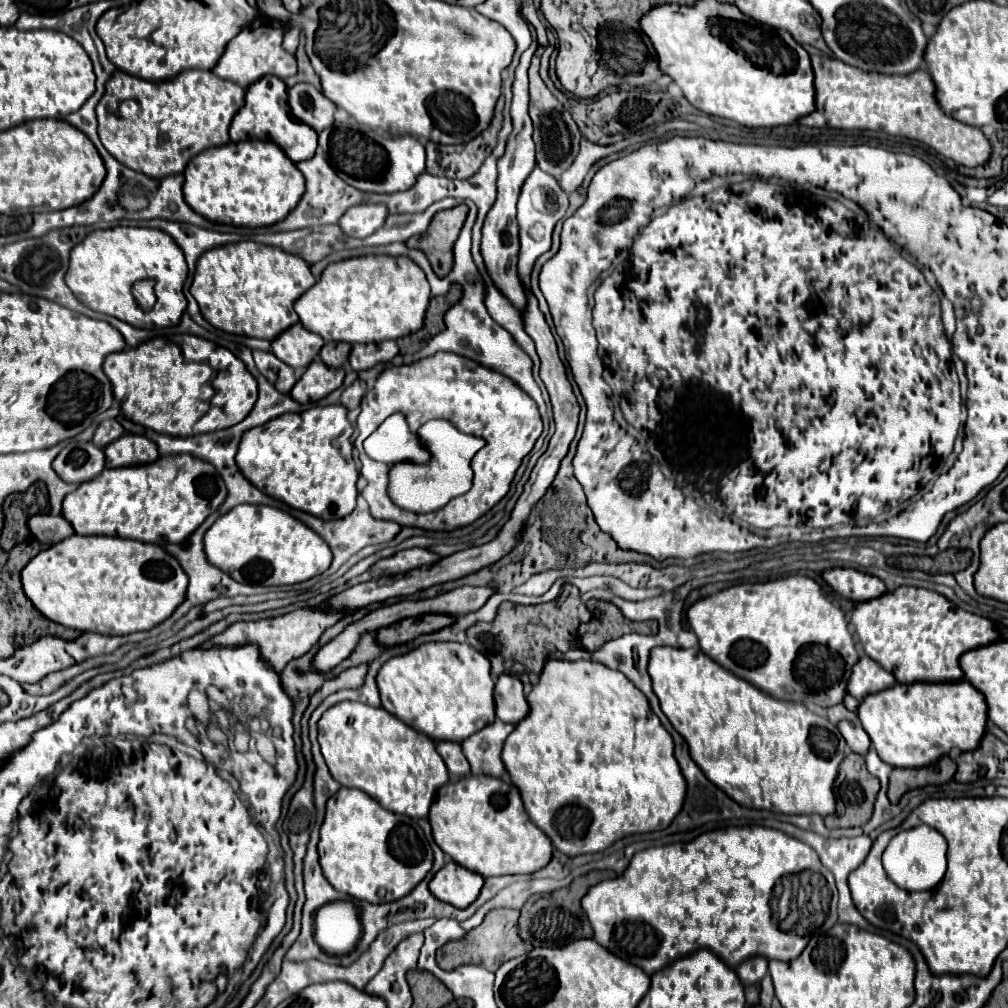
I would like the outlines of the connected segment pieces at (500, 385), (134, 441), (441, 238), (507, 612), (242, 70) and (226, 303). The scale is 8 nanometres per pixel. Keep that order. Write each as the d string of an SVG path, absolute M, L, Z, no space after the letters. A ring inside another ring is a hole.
M438 352L420 362L384 370L374 388L362 398L362 412L356 420L356 430L354 448L360 452L362 476L368 480L362 496L370 504L370 514L378 520L394 520L400 526L448 532L476 522L508 494L510 482L522 458L534 448L538 436L542 434L542 420L534 400L530 400L530 396L526 396L526 392L522 392L522 388L518 388L510 378L482 364L474 364L474 360L466 360L464 356ZM394 412L402 412L412 430L418 430L422 424L426 424L426 420L444 418L462 432L480 436L486 442L474 456L474 464L470 464L474 470L472 488L466 494L450 500L450 504L438 512L416 514L398 508L388 496L390 466L370 460L362 448L362 442Z
M124 434L122 438L114 440L114 444L110 444L104 452L106 452L106 468L146 464L154 462L160 456L154 442L136 434Z
M466 204L438 212L432 218L426 234L422 234L418 240L418 248L428 256L436 276L446 276L452 270L452 246L462 230L466 214Z
M564 584L562 594L538 606L520 606L514 602L502 602L494 622L478 622L468 630L468 644L482 652L492 662L492 674L540 674L544 660L554 650L568 652L572 642L578 640L578 626L588 622L592 614L580 600L580 592L572 584Z
M258 16L250 26L246 26L238 36L234 36L222 58L218 60L218 64L214 66L214 74L220 76L222 80L230 80L242 88L248 88L250 84L254 84L256 80L260 80L262 76L278 76L278 78L288 78L296 74L296 58L292 54L288 54L282 48L282 40L286 34L286 26L282 26L280 22L266 18L266 16Z
M238 242L212 248L200 256L190 294L212 326L230 334L274 340L298 322L292 304L314 284L310 266L302 258L272 246Z

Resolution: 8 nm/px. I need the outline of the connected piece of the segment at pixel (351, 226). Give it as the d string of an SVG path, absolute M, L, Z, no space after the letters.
M384 204L354 206L342 216L340 228L350 238L366 238L374 234L378 228L382 228L386 216L388 216L388 210Z

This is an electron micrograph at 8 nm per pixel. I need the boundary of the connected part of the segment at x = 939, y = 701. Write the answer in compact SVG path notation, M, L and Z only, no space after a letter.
M914 682L914 684L896 684L888 690L882 690L878 694L870 694L862 700L858 708L858 718L866 730L866 734L872 740L872 746L876 748L878 756L894 766L894 768L922 768L938 762L942 756L950 754L952 750L970 752L978 748L982 736L986 734L986 722L988 722L988 706L984 702L982 692L978 692L970 682Z

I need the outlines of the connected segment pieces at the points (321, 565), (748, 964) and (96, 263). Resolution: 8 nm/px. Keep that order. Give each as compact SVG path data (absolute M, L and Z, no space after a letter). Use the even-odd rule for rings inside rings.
M236 506L222 514L204 534L204 552L210 564L222 568L240 584L280 586L306 582L328 570L332 552L306 524L272 506Z
M762 956L748 958L748 960L744 960L744 962L736 968L736 972L738 972L738 978L742 980L744 986L756 984L756 982L760 982L760 980L766 976L766 972L768 972L768 960L762 958Z
M118 226L112 230L94 230L90 232L80 244L74 246L72 256L70 256L70 268L66 272L66 284L72 290L72 294L90 310L120 318L132 326L138 328L148 328L148 320L152 320L158 328L166 328L166 326L176 326L186 310L186 298L182 292L184 280L188 276L188 266L186 260L182 256L182 250L178 248L178 244L174 244L174 240L170 240L170 236L166 236L166 232L162 230L154 230L154 228L130 228L130 226ZM142 278L154 278L156 286L156 304L152 308L152 312L142 312L134 298L132 298L132 284L136 280Z

